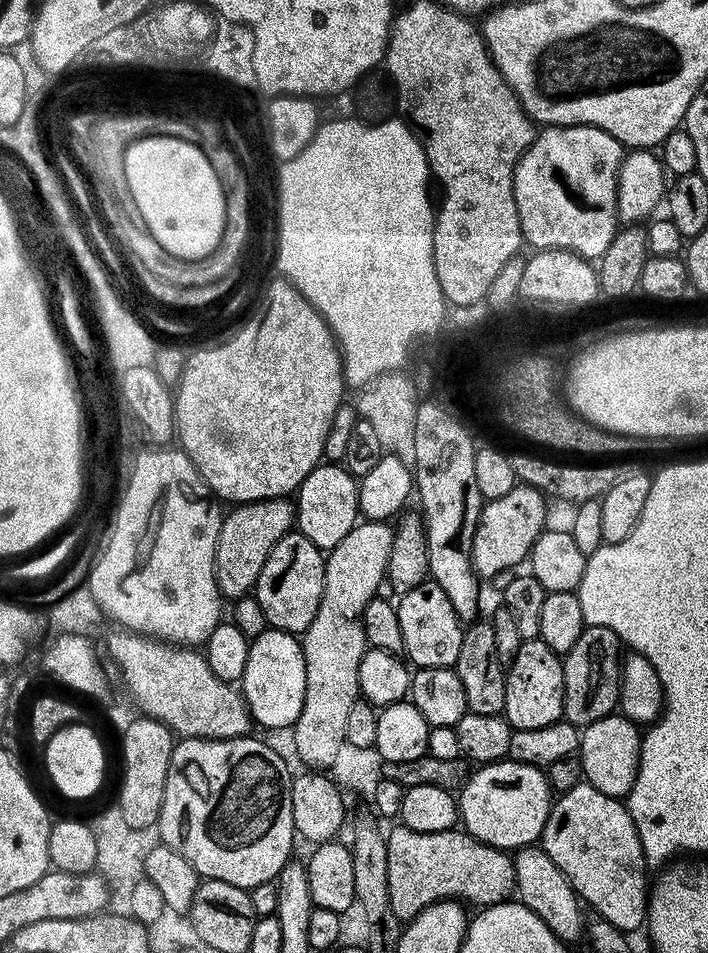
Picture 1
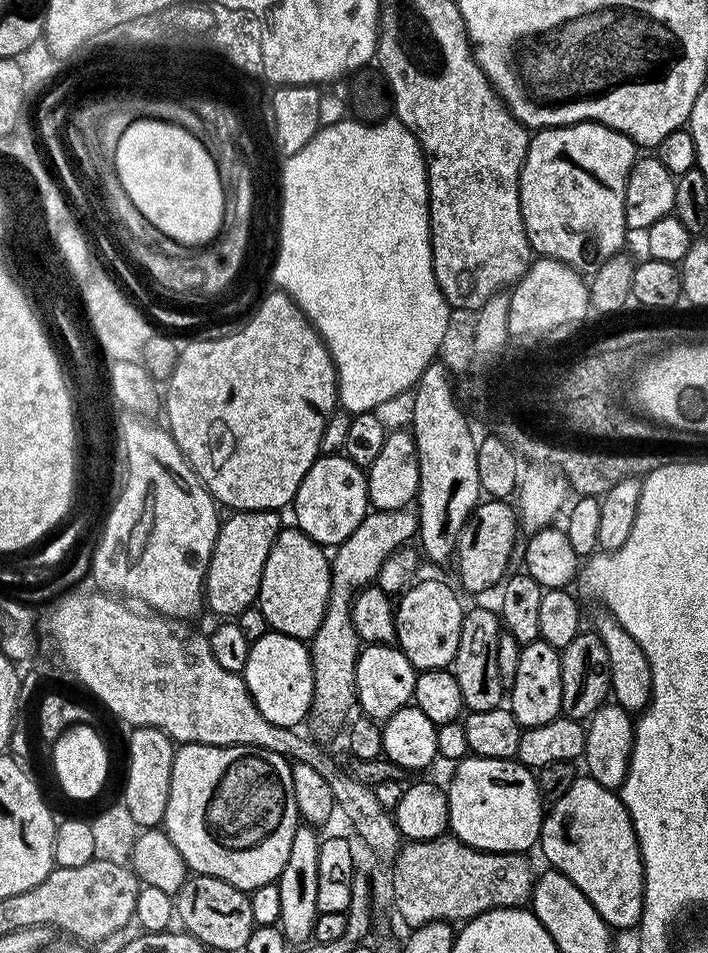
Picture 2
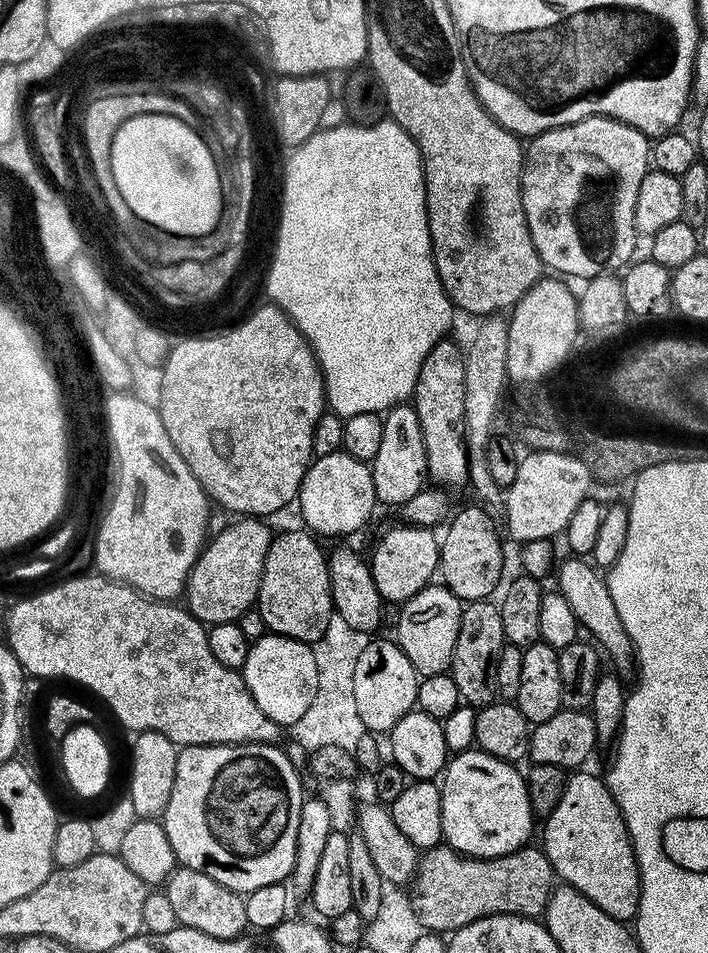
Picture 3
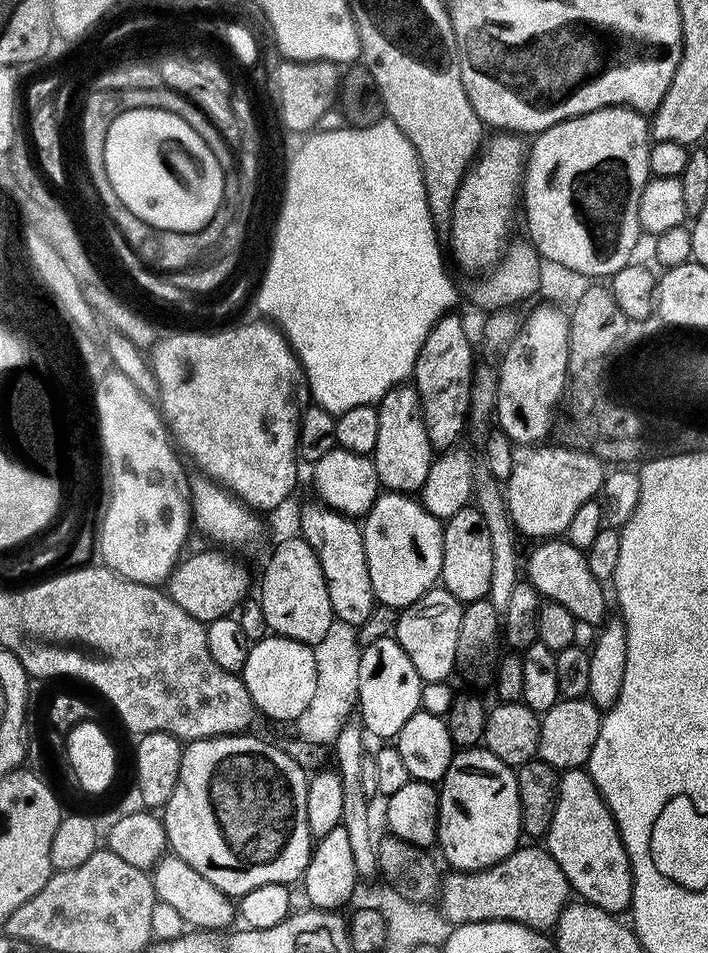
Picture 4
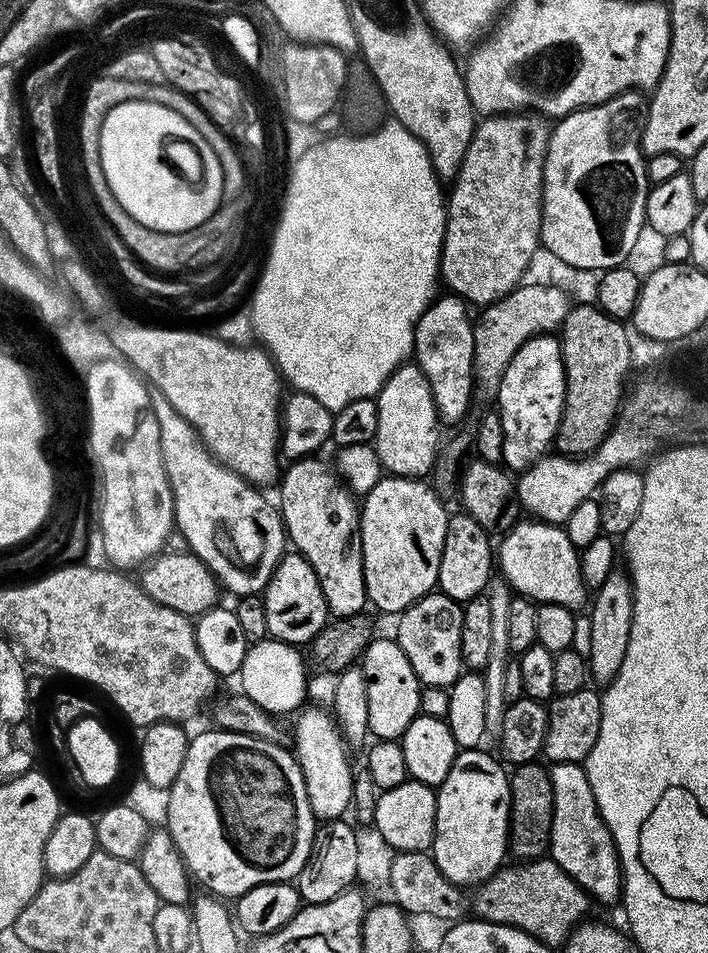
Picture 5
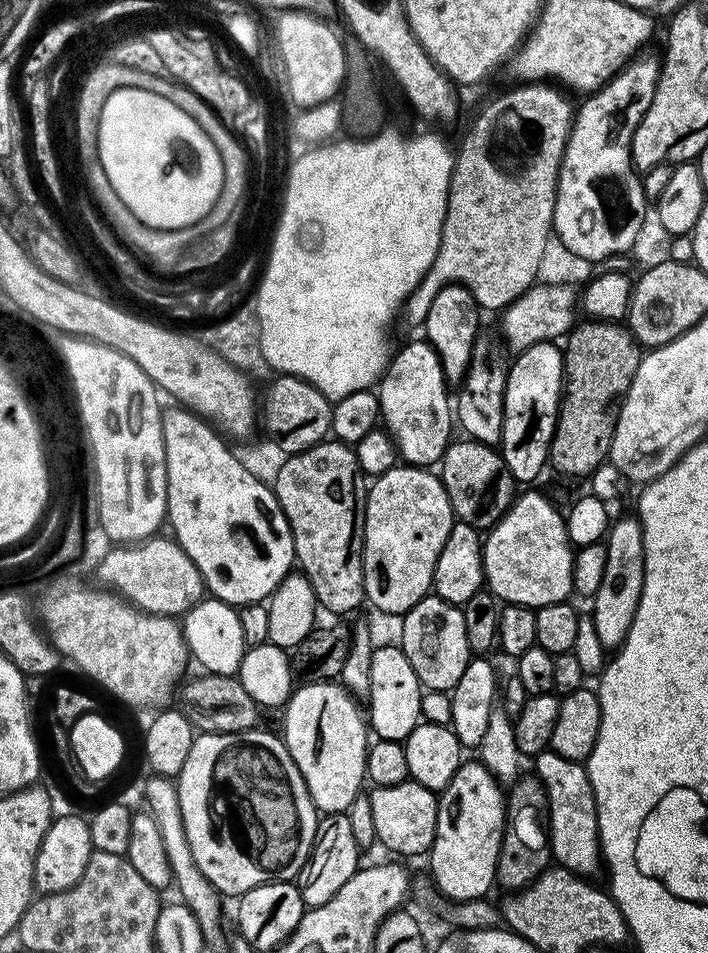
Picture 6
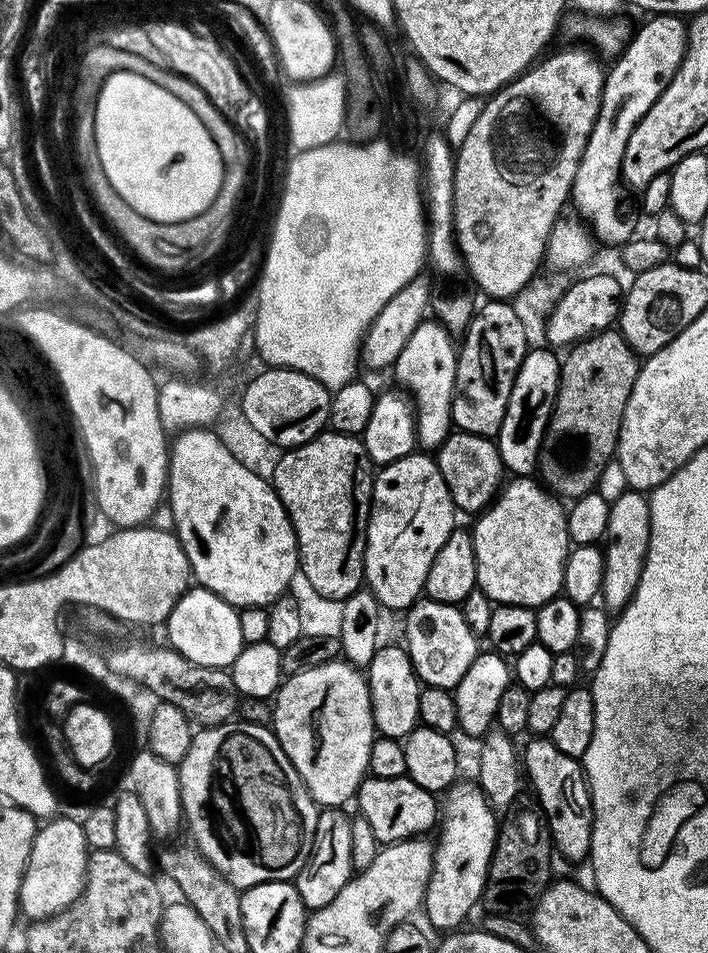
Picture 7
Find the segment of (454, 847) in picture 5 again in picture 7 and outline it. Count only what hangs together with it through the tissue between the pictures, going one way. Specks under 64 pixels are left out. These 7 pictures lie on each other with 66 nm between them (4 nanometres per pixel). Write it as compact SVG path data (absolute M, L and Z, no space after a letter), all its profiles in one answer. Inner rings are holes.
M461 779L447 789L442 796L442 815L438 820L438 833L440 841L435 841L432 854L432 877L428 879L428 885L424 891L422 912L428 915L428 920L436 928L448 928L444 930L456 930L460 924L472 912L472 907L481 903L482 897L489 887L488 871L496 845L496 833L498 831L497 813L494 811L487 794L479 783Z

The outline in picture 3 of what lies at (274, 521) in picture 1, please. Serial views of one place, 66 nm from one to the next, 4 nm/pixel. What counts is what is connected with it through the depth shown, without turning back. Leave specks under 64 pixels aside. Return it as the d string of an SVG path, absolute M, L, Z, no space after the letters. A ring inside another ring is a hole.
M260 518L233 520L236 521L226 525L216 537L213 535L205 543L182 593L183 599L188 599L187 610L205 626L237 623L240 615L249 611L259 598L267 551L270 550L274 532Z

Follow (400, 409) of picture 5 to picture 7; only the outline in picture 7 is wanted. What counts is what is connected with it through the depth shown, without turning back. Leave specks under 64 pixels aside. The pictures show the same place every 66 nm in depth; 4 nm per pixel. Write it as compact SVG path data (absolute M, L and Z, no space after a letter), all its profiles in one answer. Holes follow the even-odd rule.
M425 318L398 354L394 365L396 380L410 397L415 411L415 443L424 450L436 450L453 431L452 399L458 344L451 332L435 318Z

